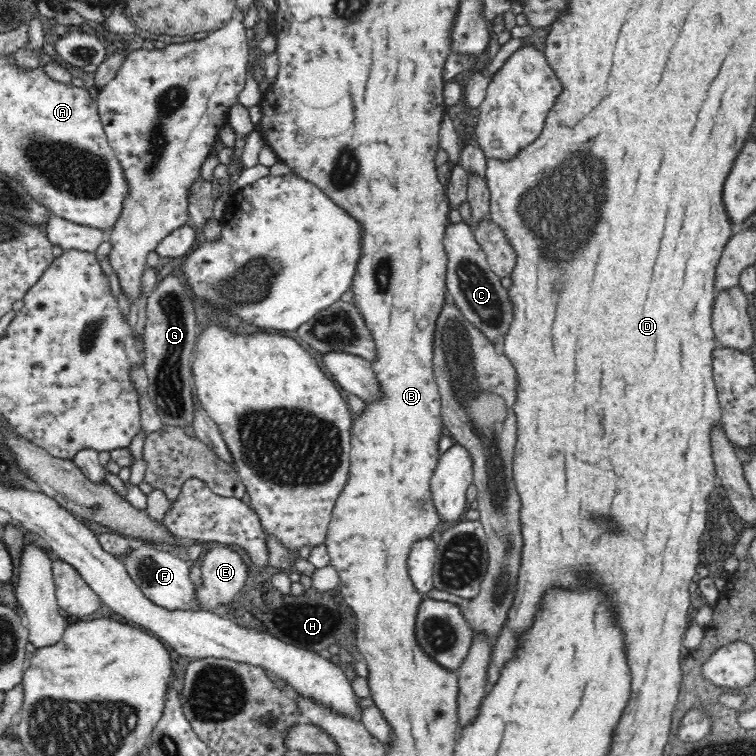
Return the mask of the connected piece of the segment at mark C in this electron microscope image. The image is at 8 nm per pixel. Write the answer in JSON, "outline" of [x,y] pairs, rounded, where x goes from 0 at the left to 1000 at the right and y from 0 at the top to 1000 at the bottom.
{"outline":[[[614,292],[595,295],[589,304],[587,332],[589,339],[593,340],[589,377],[602,403],[651,455],[659,455],[659,450],[668,450],[683,421],[680,402],[672,384],[664,380],[663,369],[651,361],[643,336],[627,319],[623,298]]]}

